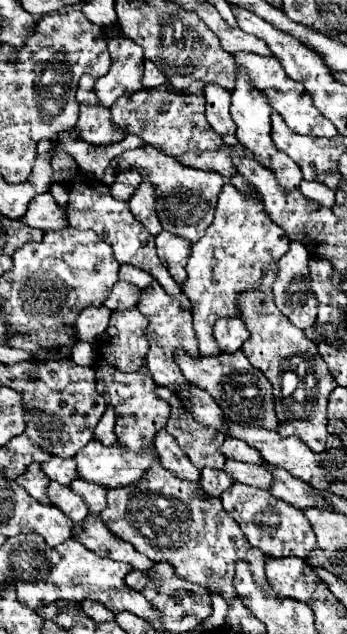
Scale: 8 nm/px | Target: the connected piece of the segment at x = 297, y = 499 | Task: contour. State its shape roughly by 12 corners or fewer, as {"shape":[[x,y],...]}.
{"shape":[[268,463],[268,491],[298,509],[308,505],[328,509],[310,485],[296,481],[286,469]]}

